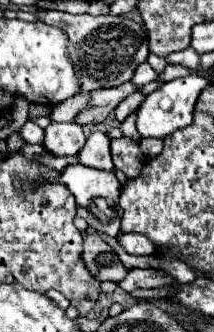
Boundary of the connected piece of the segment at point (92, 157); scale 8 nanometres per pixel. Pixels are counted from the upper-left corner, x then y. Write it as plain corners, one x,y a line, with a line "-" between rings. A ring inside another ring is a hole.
94,132
88,136
84,148
78,154
80,164
100,170
112,170
112,158
110,158
110,138
104,132

